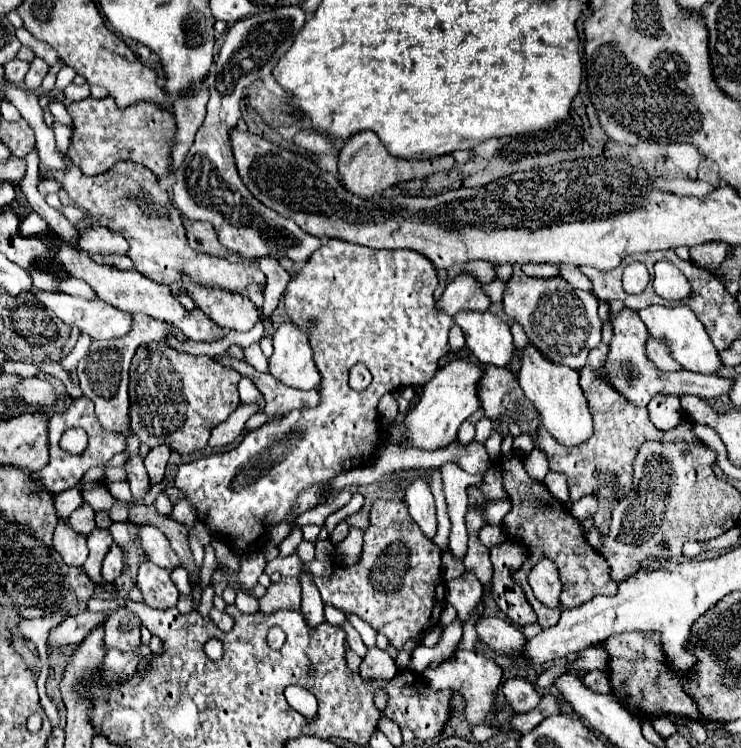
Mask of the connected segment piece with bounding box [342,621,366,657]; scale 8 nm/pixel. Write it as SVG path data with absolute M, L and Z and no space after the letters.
M348 621L342 625L342 631L346 633L346 643L348 643L348 647L350 647L354 653L358 653L358 655L364 657L364 655L366 655L366 645L364 645L360 633L358 633Z

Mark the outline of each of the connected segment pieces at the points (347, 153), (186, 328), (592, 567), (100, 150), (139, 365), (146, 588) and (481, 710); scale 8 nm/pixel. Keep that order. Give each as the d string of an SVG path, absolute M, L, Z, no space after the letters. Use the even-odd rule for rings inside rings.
M356 133L352 141L346 141L346 145L340 149L340 161L338 161L338 179L350 193L356 193L356 197L374 197L378 191L384 191L396 183L410 181L410 179L424 179L438 171L448 171L454 165L452 155L434 157L432 161L400 161L398 157L392 157L382 141L376 137L376 133Z
M62 241L58 245L58 251L56 255L52 257L52 261L36 261L36 269L42 269L42 271L56 271L60 267L60 271L68 273L70 277L76 277L76 279L82 279L86 281L96 293L98 297L112 305L112 307L118 307L126 313L146 313L154 319L160 319L160 321L166 321L174 327L178 327L188 339L192 341L218 341L224 337L222 329L218 329L218 325L214 325L212 321L208 321L208 317L204 317L200 313L200 309L194 309L192 313L188 313L180 303L178 303L178 297L172 295L170 287L164 287L160 283L154 283L154 281L148 281L144 275L140 275L138 271L120 271L116 269L114 265L100 265L100 263L94 263L87 253L84 253L77 245L72 245L68 241Z
M512 453L510 457L500 459L500 467L502 467L502 475L504 475L504 487L506 487L510 501L512 501L512 511L504 519L504 529L506 529L508 537L512 537L512 533L514 533L514 539L518 539L520 543L524 543L528 547L528 561L518 569L516 583L520 583L520 587L524 589L526 599L538 617L538 623L544 629L552 627L560 619L562 609L580 607L582 603L590 601L594 595L616 593L618 585L616 585L616 581L612 581L612 577L608 577L606 559L596 549L592 549L588 545L584 531L582 531L582 525L572 517L570 511L562 509L562 503L556 501L548 493L546 485L528 477L528 473L524 471L522 457L518 453ZM540 557L548 557L558 567L562 593L560 593L560 607L556 607L556 609L542 605L534 597L534 593L528 585L528 573L540 561Z
M112 97L82 99L70 105L72 141L70 149L84 149L84 173L98 175L116 161L128 159L148 167L156 177L168 177L168 141L172 141L172 113L150 101L118 109Z
M150 343L136 349L130 365L130 425L148 447L168 445L178 453L204 449L210 431L226 421L240 405L240 375L224 369L206 355L180 353L164 343Z
M146 561L138 569L136 583L138 583L144 603L148 607L154 607L154 609L176 607L180 593L174 587L174 583L170 581L168 569L160 569L160 567L152 565L152 561Z
M460 651L452 659L438 665L436 669L426 669L424 679L428 681L428 685L432 685L432 689L452 689L454 693L464 695L468 721L474 725L480 725L486 719L486 715L490 713L498 687L502 683L502 667L496 665L496 661L486 653Z

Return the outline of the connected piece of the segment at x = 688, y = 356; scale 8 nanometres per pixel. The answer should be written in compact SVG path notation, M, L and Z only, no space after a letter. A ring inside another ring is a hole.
M650 305L650 307L642 309L638 315L644 321L650 337L664 341L672 359L676 359L682 365L682 369L696 371L696 373L714 373L716 369L722 367L718 351L712 345L708 333L704 331L704 325L696 319L692 309L688 309L686 305L674 305L674 307Z

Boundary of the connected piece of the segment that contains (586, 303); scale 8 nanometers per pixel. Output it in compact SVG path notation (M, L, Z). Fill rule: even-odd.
M512 265L512 269L514 273L504 289L504 313L522 325L528 343L532 343L548 361L580 371L586 365L588 351L600 343L602 323L598 319L596 297L572 289L562 277L536 279L526 277L520 265Z

